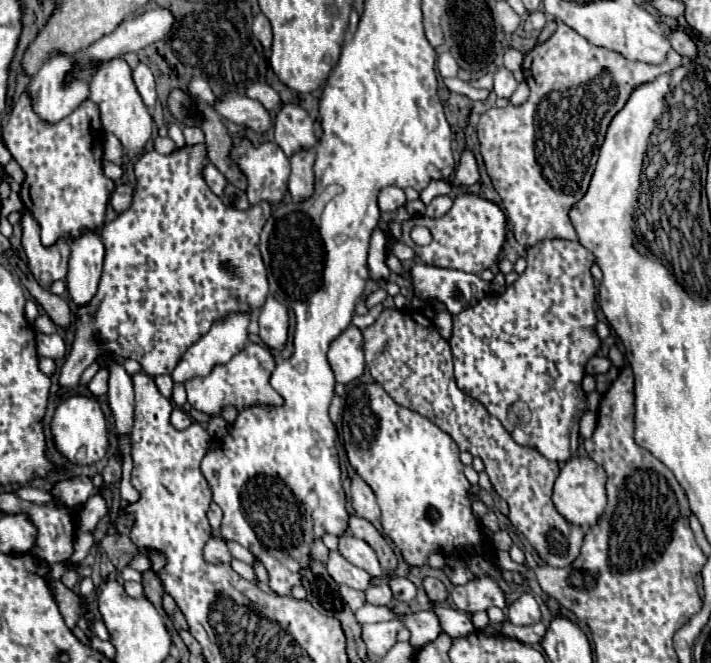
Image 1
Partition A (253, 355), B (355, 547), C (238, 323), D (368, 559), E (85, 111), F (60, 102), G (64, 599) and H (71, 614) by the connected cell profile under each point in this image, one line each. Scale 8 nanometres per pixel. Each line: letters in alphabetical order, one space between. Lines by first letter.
A
B D
C
E
F
G H

